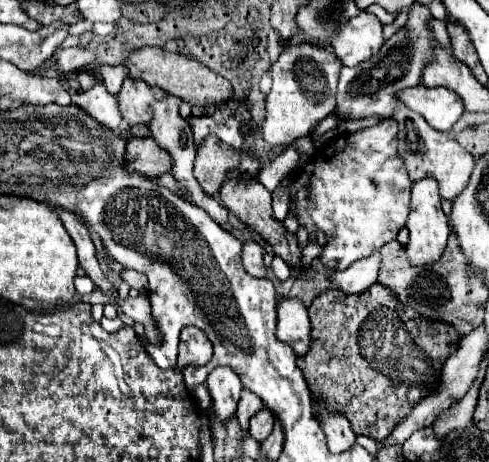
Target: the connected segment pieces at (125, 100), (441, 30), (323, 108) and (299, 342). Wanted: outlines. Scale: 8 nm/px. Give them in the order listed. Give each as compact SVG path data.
M131 78L123 82L121 92L117 94L121 114L129 126L149 122L151 120L151 102L161 100L163 96L165 92L161 88L155 88L143 80L131 80Z
M433 18L433 22L429 22L429 28L433 30L433 34L435 34L437 40L441 42L441 46L451 46L445 21L435 20L435 18Z
M311 44L289 46L271 66L273 86L267 96L267 116L263 122L263 138L271 146L287 146L295 138L305 136L311 128L335 110L335 88L341 62L333 52L313 48Z
M289 298L277 304L277 338L287 342L299 356L309 350L309 316L301 300Z

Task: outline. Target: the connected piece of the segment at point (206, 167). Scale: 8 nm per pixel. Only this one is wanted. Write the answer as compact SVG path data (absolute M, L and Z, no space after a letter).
M207 136L201 144L201 148L197 150L197 158L195 158L195 178L209 196L219 194L219 186L225 178L239 176L241 172L249 172L251 176L257 176L259 168L261 168L261 160L259 160L257 154L239 152L239 150L227 146L227 144L221 144L221 140L217 140L217 136Z

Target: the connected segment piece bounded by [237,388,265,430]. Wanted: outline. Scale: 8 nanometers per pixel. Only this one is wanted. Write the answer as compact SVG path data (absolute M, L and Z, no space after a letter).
M243 388L241 392L241 400L239 400L239 408L237 408L237 420L241 424L241 430L249 428L249 418L259 412L261 408L265 408L263 400L259 396L253 396L253 392L249 392L247 388Z

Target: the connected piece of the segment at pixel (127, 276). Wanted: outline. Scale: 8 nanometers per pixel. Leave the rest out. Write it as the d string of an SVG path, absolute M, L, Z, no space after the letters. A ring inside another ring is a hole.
M123 270L121 272L121 280L127 282L131 288L137 288L137 290L145 290L147 288L147 278L143 274L139 274L137 270Z

